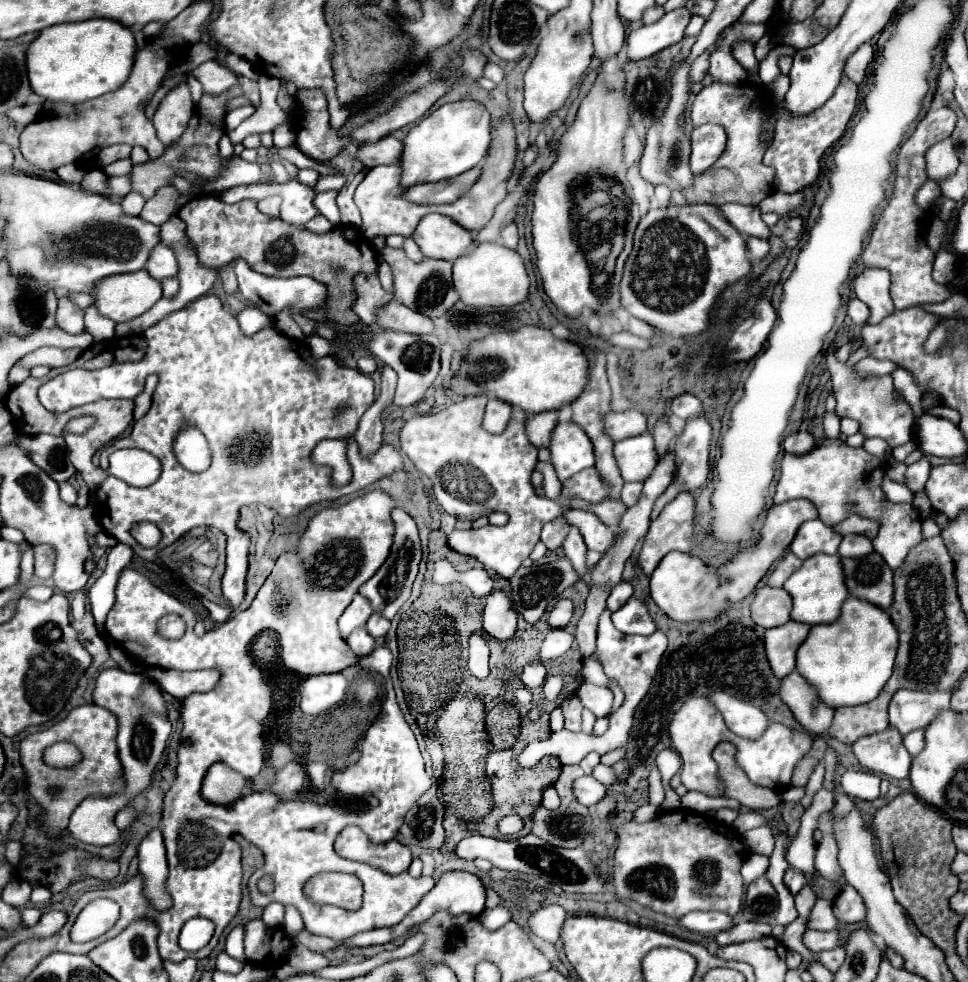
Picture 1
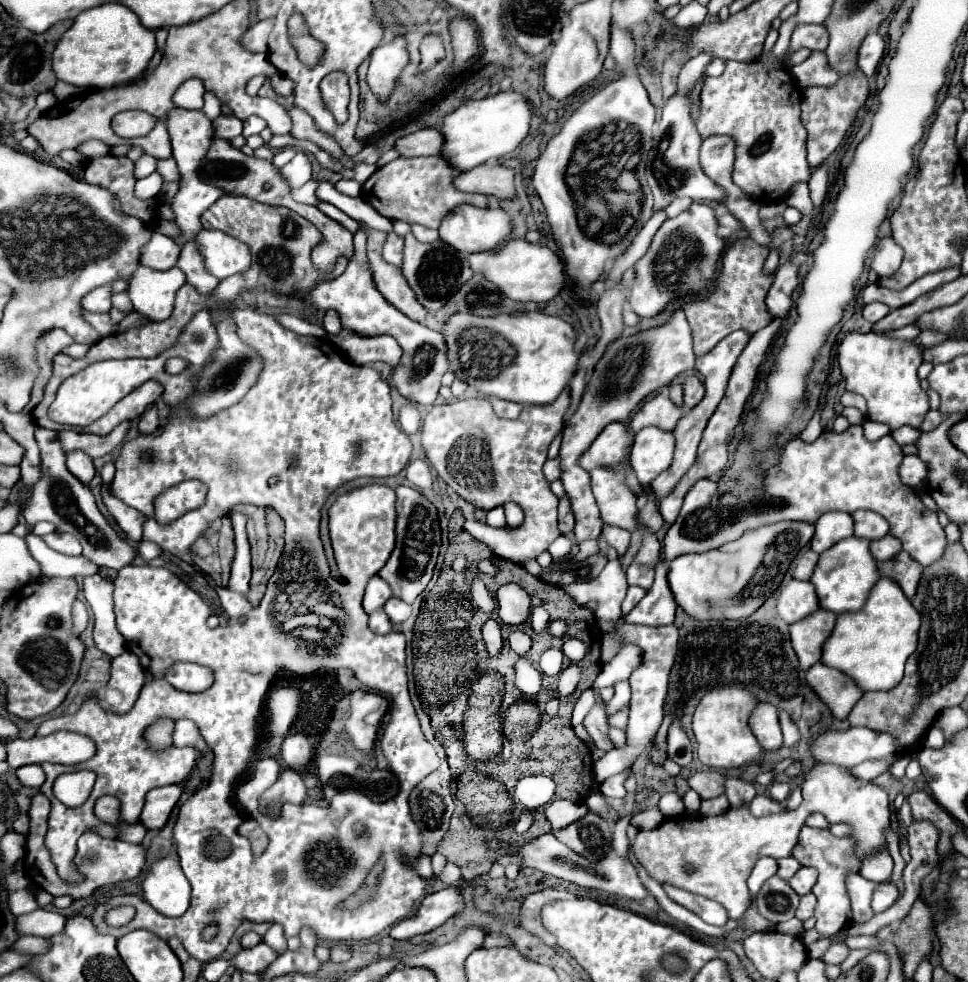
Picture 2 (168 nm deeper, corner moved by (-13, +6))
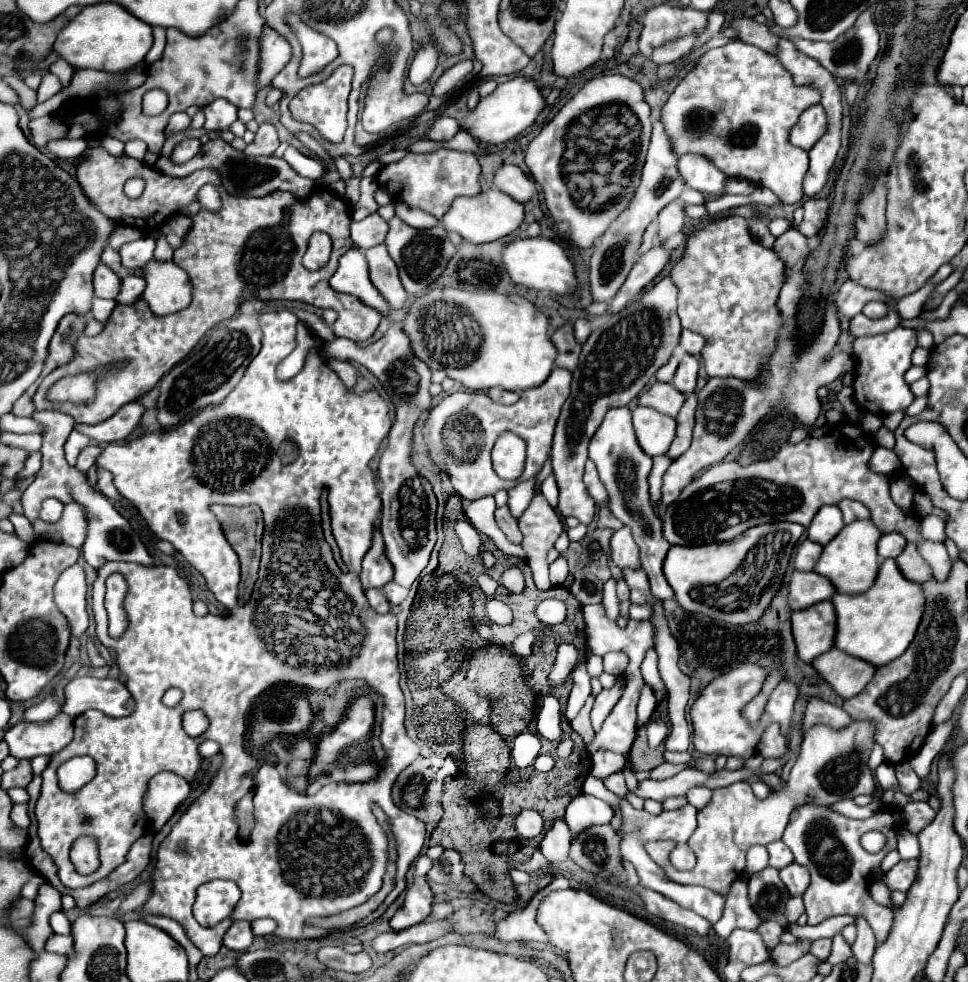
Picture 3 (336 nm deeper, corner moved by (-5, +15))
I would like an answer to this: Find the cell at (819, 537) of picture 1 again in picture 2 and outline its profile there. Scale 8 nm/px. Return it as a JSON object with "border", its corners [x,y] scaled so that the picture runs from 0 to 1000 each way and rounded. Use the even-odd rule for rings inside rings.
{"border":[[[852,521],[842,532],[842,544],[838,548],[838,558],[848,564],[863,552],[881,546],[881,527],[873,521]]]}

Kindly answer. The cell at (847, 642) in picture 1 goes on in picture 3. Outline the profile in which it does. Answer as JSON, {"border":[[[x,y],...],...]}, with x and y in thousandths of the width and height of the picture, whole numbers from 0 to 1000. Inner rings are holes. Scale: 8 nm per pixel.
{"border":[[[925,569],[912,571],[906,592],[898,602],[885,606],[863,604],[858,612],[865,622],[863,659],[881,669],[894,671],[904,679],[920,675],[941,657],[956,622],[956,606],[951,604],[951,594],[935,590]]]}

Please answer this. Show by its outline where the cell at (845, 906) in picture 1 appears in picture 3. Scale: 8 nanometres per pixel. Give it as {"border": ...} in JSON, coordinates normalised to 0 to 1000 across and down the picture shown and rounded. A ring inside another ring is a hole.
{"border":[[[949,875],[929,877],[918,889],[914,889],[916,901],[918,901],[923,907],[937,907],[939,901],[943,901],[943,897],[945,897],[947,879],[949,879]]]}

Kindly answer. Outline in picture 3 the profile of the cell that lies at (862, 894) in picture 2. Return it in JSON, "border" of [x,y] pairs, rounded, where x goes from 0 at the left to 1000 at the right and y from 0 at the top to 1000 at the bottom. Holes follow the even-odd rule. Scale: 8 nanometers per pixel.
{"border":[[[885,934],[885,958],[881,960],[881,973],[889,981],[900,981],[904,970],[906,958],[902,954],[902,948],[898,946],[898,940],[892,934]]]}

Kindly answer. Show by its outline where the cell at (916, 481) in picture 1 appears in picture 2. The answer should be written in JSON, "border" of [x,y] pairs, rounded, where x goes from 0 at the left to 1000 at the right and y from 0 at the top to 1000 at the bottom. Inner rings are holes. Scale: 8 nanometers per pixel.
{"border":[[[935,464],[931,470],[931,477],[929,477],[929,483],[937,495],[954,497],[956,495],[956,483],[960,483],[960,479],[956,479],[956,470],[951,470],[951,466]]]}

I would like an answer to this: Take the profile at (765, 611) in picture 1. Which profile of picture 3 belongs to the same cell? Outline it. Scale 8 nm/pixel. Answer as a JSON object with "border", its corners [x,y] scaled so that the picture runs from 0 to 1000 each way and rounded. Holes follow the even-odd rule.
{"border":[[[821,581],[817,586],[817,592],[815,592],[815,616],[819,622],[823,620],[832,620],[832,618],[838,618],[846,612],[852,612],[852,610],[858,610],[863,604],[861,600],[861,594],[842,584],[842,581]]]}

